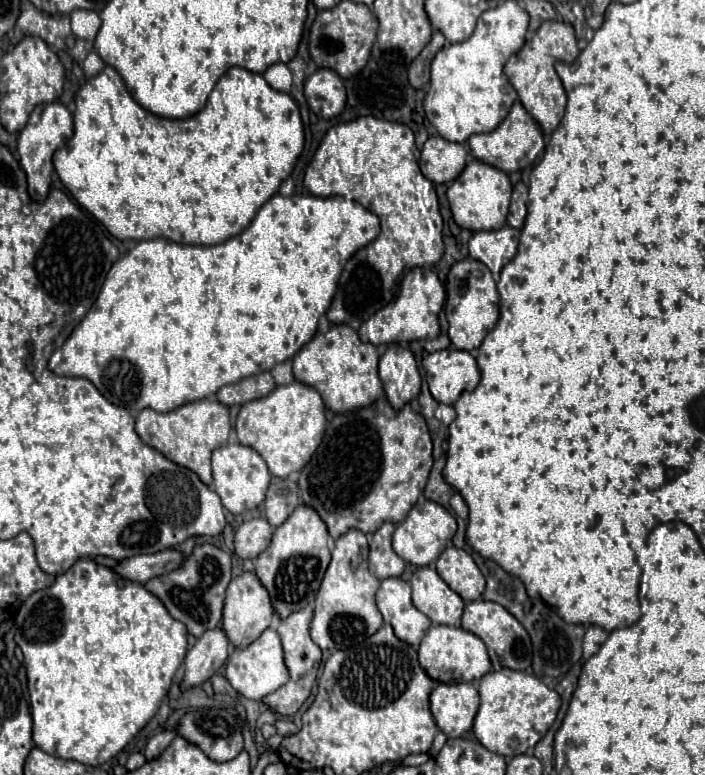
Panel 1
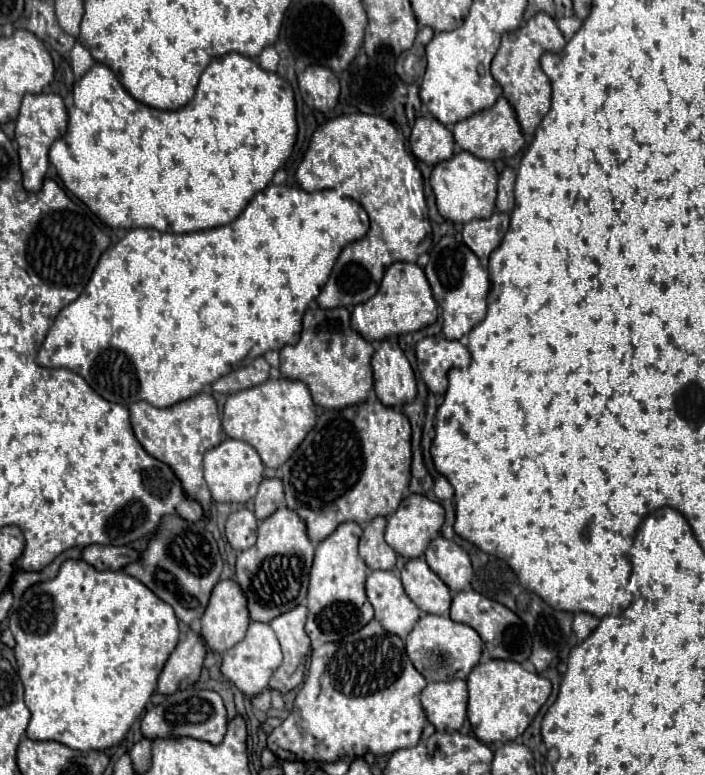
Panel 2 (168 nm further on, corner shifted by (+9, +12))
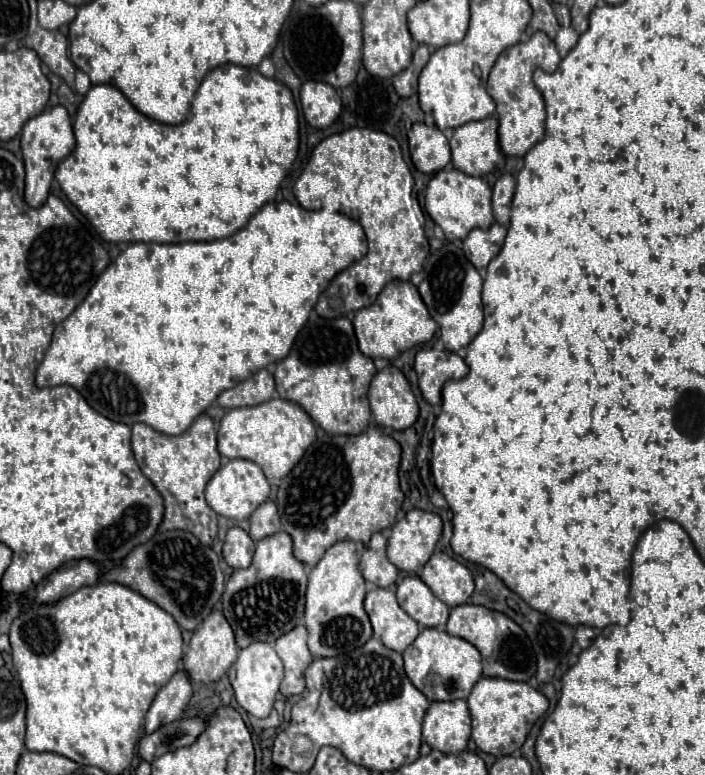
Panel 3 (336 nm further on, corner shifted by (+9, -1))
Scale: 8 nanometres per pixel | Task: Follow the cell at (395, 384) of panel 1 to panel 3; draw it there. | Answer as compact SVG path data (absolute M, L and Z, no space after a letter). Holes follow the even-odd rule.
M387 366L373 376L369 404L375 422L383 428L409 428L419 414L415 394L403 372L395 366Z

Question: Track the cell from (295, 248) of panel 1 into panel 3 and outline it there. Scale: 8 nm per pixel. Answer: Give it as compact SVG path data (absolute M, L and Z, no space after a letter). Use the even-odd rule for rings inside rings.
M269 202L265 204L249 222L245 228L235 232L229 238L213 240L213 242L183 242L183 244L145 244L135 242L127 250L123 250L109 266L107 270L97 278L95 286L89 290L87 298L73 310L69 318L65 318L61 324L55 326L53 342L49 350L45 352L45 358L41 366L37 368L37 386L59 386L69 384L73 386L91 408L95 408L99 414L103 414L109 420L123 422L127 426L133 426L135 422L149 424L157 432L177 436L185 432L193 420L203 414L211 402L227 388L233 388L237 382L247 380L247 376L253 376L259 368L265 368L271 362L283 360L299 334L299 330L305 326L313 306L317 304L319 294L327 288L327 284L333 280L335 274L345 270L351 262L363 258L367 254L367 238L359 222L351 220L351 216L341 212L331 212L327 208L323 210L305 210L303 206L295 206L291 202Z

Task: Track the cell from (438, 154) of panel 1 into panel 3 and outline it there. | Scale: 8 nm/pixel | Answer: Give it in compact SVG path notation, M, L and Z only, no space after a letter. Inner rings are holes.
M413 124L409 130L409 150L415 168L423 174L435 174L451 162L449 142L437 126Z

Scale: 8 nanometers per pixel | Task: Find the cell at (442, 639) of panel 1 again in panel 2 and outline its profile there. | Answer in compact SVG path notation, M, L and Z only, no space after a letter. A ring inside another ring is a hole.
M423 615L405 639L405 651L411 663L427 681L449 681L449 679L465 681L471 669L481 659L481 645L483 641L475 629L443 615Z

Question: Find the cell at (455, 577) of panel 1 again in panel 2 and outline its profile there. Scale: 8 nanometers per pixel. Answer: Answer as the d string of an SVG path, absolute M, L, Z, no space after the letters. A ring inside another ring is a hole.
M445 537L433 539L427 547L425 559L431 571L435 571L439 579L447 583L451 593L459 593L469 587L473 577L471 559L455 541L449 541Z

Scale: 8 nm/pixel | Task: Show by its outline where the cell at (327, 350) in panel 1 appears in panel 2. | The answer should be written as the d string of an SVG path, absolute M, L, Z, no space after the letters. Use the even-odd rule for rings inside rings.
M311 305L303 317L301 339L297 345L283 347L279 369L285 379L307 383L317 405L325 409L345 409L363 403L373 390L371 355L373 345L351 329L349 311L345 307L319 309L317 305Z

